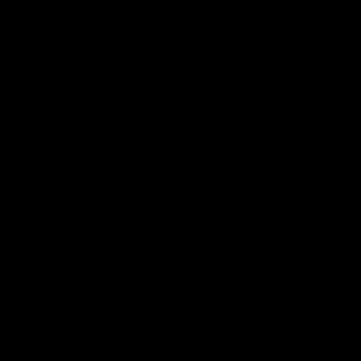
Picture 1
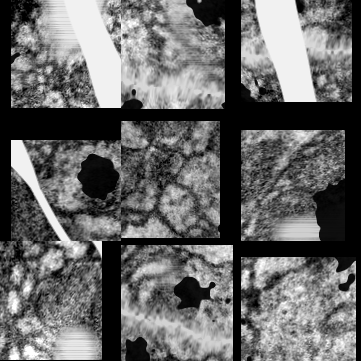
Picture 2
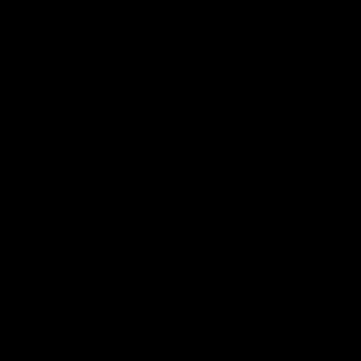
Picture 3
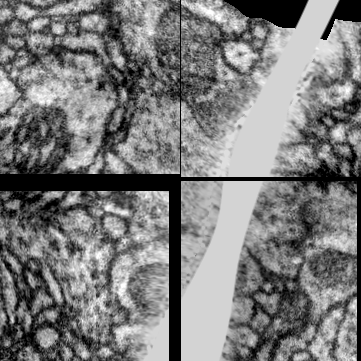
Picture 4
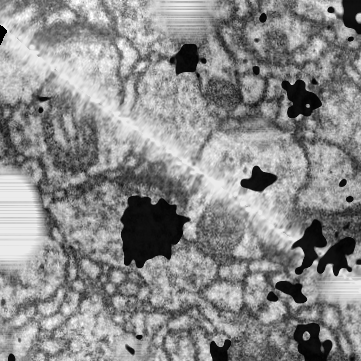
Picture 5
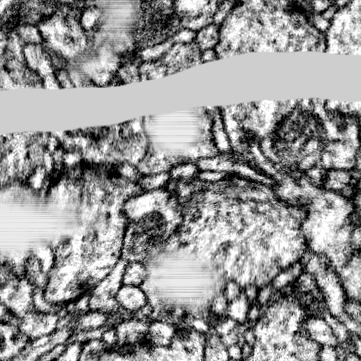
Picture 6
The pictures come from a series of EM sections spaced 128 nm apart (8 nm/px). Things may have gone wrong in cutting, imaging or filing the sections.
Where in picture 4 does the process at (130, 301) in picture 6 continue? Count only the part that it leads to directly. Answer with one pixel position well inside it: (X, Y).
(132, 340)

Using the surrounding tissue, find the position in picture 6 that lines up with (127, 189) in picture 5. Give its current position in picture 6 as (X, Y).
(246, 192)

